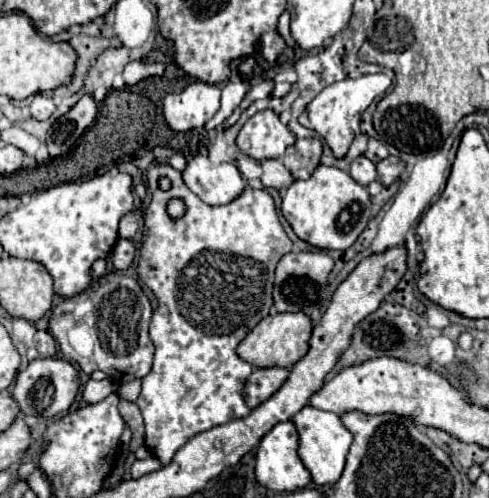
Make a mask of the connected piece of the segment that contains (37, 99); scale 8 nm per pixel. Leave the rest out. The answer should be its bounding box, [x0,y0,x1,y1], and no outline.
[30,93,56,121]

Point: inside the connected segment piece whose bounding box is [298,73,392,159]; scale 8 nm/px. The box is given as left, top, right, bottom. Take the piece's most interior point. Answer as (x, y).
(334, 113)

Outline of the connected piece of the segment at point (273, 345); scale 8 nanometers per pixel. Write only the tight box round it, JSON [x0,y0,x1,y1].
[236,313,312,369]

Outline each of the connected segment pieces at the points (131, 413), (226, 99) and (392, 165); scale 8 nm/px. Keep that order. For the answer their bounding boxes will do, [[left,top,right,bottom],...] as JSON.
[[120,399,144,451],[206,79,250,131],[376,155,404,185]]

